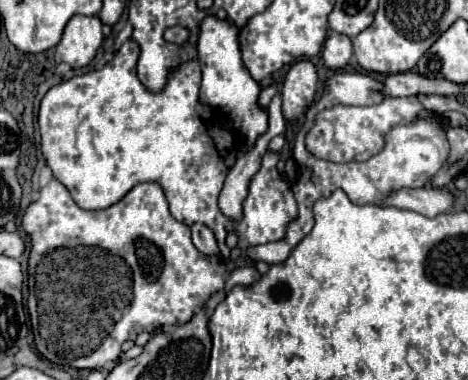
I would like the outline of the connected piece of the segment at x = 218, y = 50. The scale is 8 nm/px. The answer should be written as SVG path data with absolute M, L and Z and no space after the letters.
M207 15L199 27L197 53L203 71L199 94L201 103L209 107L221 107L229 115L235 131L239 131L239 135L245 139L245 145L249 147L249 143L253 143L253 139L257 139L261 131L265 131L265 109L259 109L257 105L257 97L261 91L259 83L253 81L249 71L245 71L245 65L241 63L237 27L231 21Z

